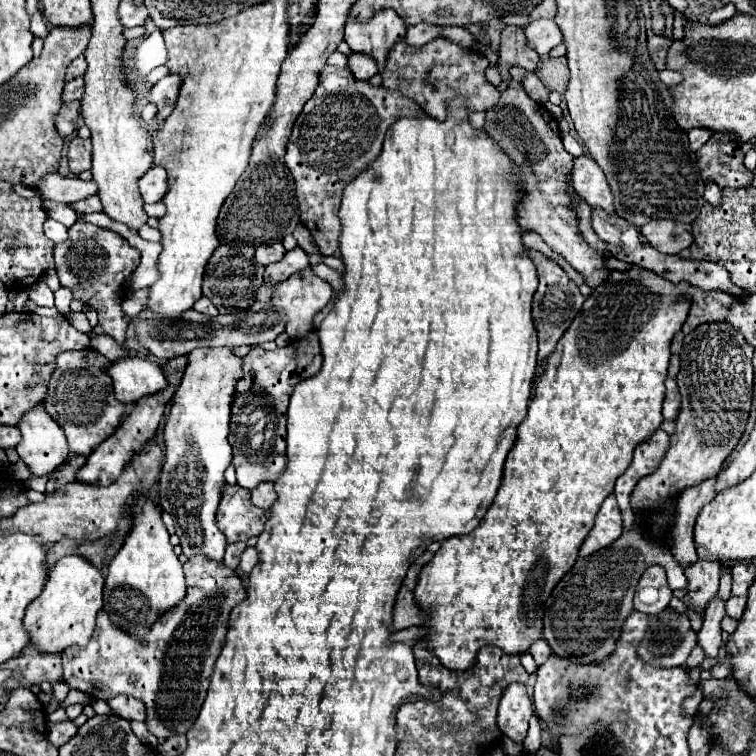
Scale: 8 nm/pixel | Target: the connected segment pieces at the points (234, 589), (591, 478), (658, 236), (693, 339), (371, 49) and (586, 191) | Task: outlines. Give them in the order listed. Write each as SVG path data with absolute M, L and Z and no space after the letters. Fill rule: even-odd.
M191 556L183 564L183 572L187 596L177 608L171 608L153 624L147 646L133 640L133 636L125 636L125 632L115 628L101 610L97 614L97 628L87 646L71 646L63 652L63 682L69 688L81 690L93 700L109 700L117 694L139 698L147 708L145 724L149 732L163 740L185 734L197 720L215 660L225 644L229 612L233 604L239 604L245 598L245 588L235 570L229 570L207 556ZM131 674L139 676L137 684L129 682Z
M635 264L629 270L623 270L623 272L621 270L611 270L607 280L601 286L593 288L591 296L583 302L581 312L575 316L575 320L571 322L567 332L557 342L555 352L549 354L545 370L539 374L539 378L535 382L535 396L529 404L529 412L527 412L525 420L517 426L515 444L507 454L505 468L503 468L503 480L501 480L501 486L497 490L497 496L495 496L493 504L489 506L487 514L483 516L483 520L479 522L479 526L473 532L469 532L465 536L445 538L441 542L441 548L423 566L423 570L419 574L419 582L417 582L417 588L415 588L413 594L415 594L415 600L419 600L419 606L429 612L429 620L427 620L427 626L431 628L431 632L427 636L429 638L429 650L441 660L443 666L453 668L453 670L469 668L469 664L473 664L473 656L485 644L501 646L507 654L521 654L521 652L529 650L531 642L537 640L537 636L541 636L541 628L543 628L541 618L543 618L545 600L549 598L555 584L575 564L579 546L583 544L585 536L593 528L593 520L599 512L601 502L613 492L615 480L631 464L635 446L645 442L659 428L659 424L663 422L661 404L663 404L663 398L665 398L665 378L667 378L667 368L669 368L669 358L671 358L669 346L671 346L673 336L681 330L681 326L685 324L687 314L689 314L691 300L683 296L687 288L691 288L691 284L687 284L687 282L673 284L673 282L665 280L663 276L655 274L653 270L645 270L645 268L635 266Z
M657 218L641 226L641 234L653 246L657 246L659 252L665 252L665 254L673 254L673 252L679 254L683 248L689 248L693 242L691 224L665 220L665 218Z
M705 324L685 336L685 344L681 352L681 370L677 376L677 384L683 400L681 412L675 420L677 430L671 434L669 450L659 462L659 468L653 474L643 476L631 494L631 506L635 514L637 508L649 508L647 504L661 504L665 496L679 496L679 492L697 484L697 480L703 480L705 476L713 476L713 472L721 470L723 460L737 446L749 418L751 396L753 396L751 358L753 358L753 348L745 342L741 332L735 332L735 328L729 324Z
M391 8L375 12L369 22L349 20L345 26L345 42L349 48L353 52L371 54L379 68L385 66L387 52L401 38L405 38L405 22Z
M589 156L575 158L573 170L571 170L571 180L573 180L579 196L589 200L589 204L593 208L601 208L607 214L615 214L611 188L607 184L603 170L597 166L597 162L593 158L589 158Z

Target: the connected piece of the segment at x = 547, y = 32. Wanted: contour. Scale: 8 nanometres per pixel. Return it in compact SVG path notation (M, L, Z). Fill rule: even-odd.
M535 20L527 26L527 40L535 44L539 54L549 54L549 50L563 42L563 34L553 20Z

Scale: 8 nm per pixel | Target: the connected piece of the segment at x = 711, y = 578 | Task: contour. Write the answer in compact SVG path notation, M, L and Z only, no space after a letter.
M699 558L697 562L685 566L685 576L689 582L687 588L693 608L703 610L705 604L709 604L709 600L717 594L719 572L721 572L721 564L717 560Z

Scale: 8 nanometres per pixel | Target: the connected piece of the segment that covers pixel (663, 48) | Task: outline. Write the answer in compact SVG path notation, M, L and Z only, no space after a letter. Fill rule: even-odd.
M661 4L659 6L663 16L665 16L665 32L663 34L655 34L651 30L651 26L647 28L647 46L649 46L649 56L655 64L657 70L665 68L665 56L667 56L667 48L673 42L673 8L669 4Z

